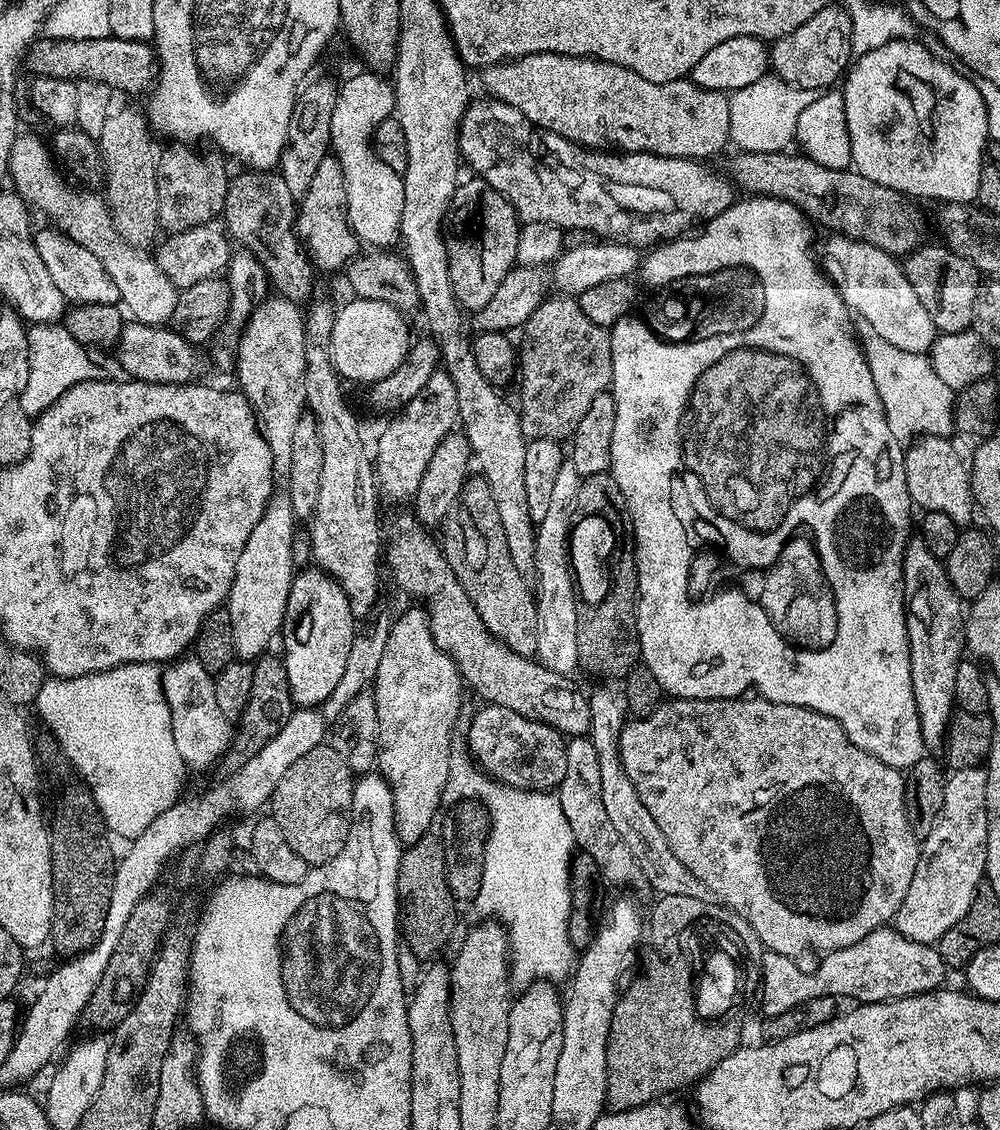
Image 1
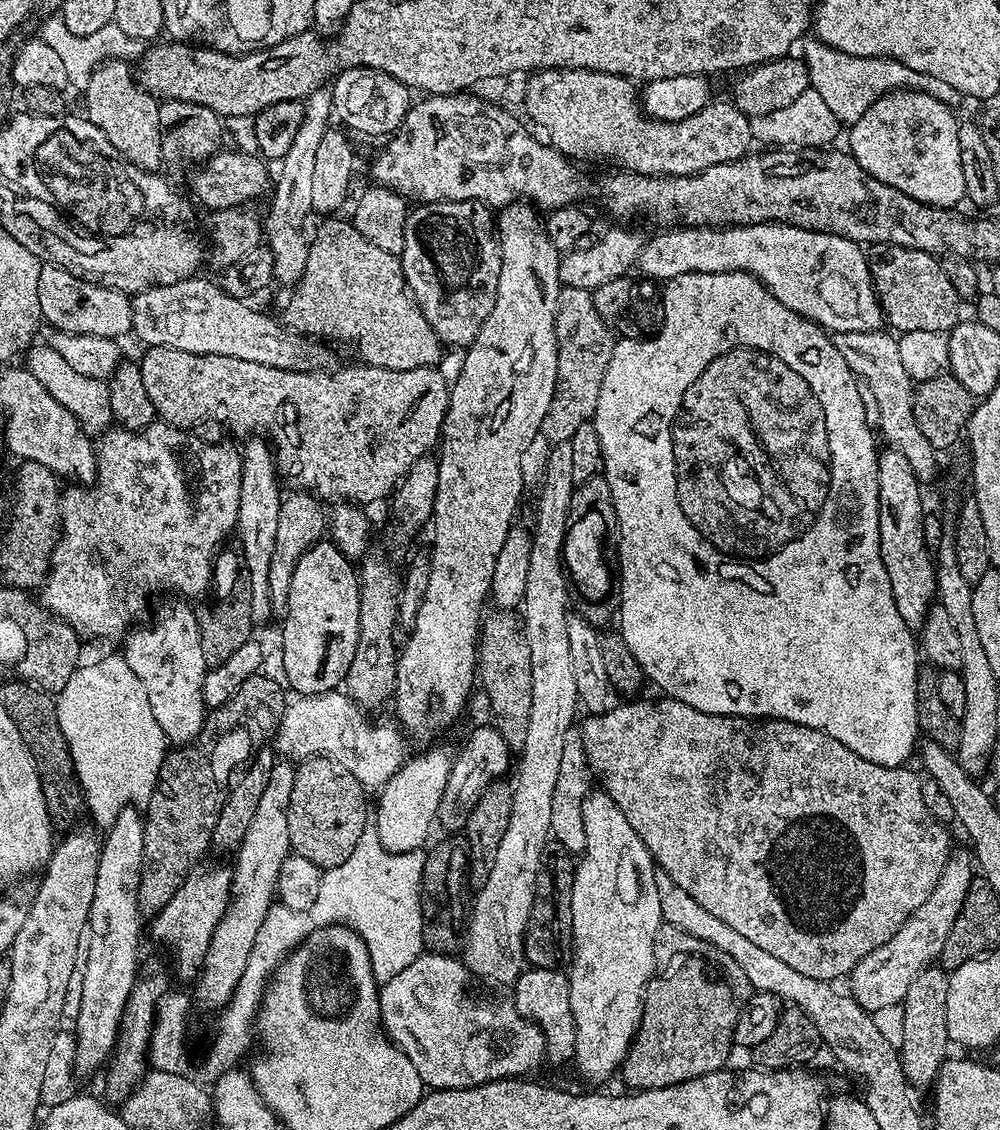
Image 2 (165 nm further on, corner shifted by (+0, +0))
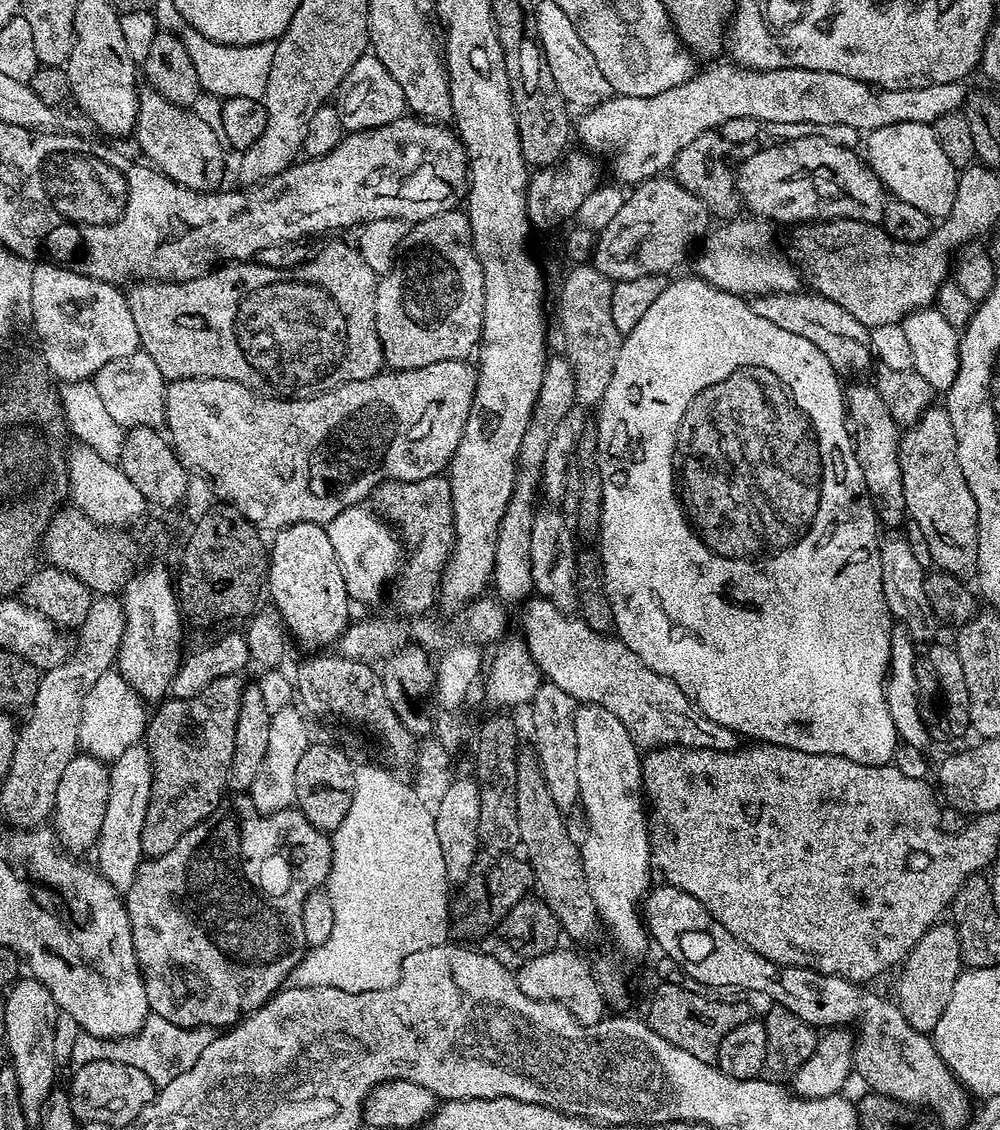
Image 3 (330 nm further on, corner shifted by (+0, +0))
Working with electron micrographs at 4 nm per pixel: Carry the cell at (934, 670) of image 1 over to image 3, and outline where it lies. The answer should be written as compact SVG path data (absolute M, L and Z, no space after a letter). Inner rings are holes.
M848 384L846 388L846 415L852 433L852 449L856 451L862 478L866 478L866 490L872 499L876 519L888 530L896 530L906 520L906 498L902 494L902 466L900 465L901 425L890 418L886 402L868 384Z

